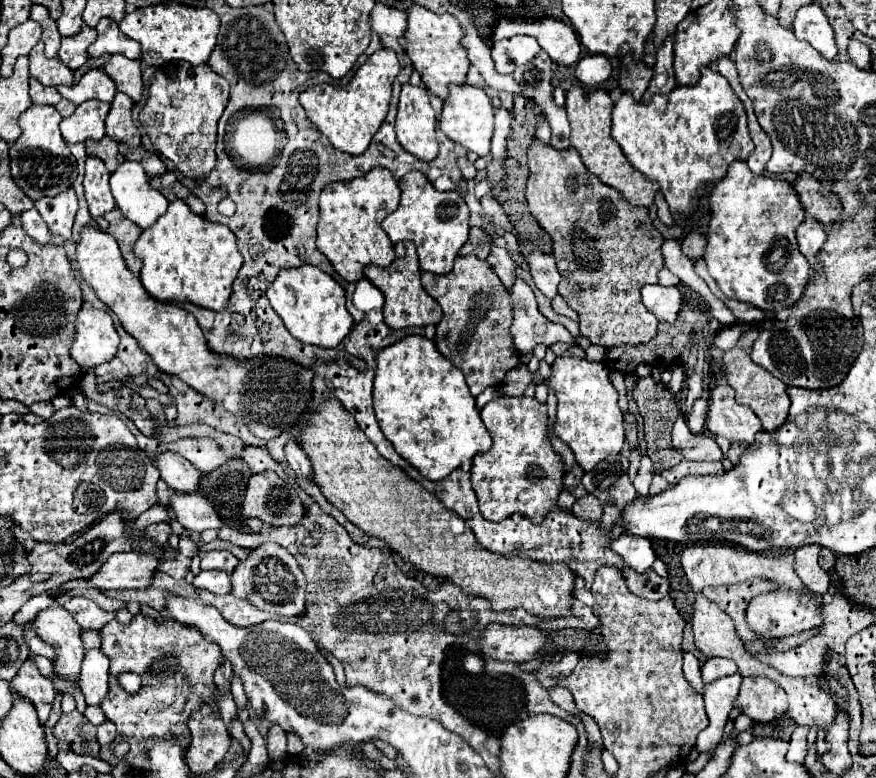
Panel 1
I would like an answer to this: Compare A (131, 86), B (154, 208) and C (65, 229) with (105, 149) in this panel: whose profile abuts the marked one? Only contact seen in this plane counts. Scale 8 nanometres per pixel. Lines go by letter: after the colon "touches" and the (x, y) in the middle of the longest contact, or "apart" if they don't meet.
A: apart
B: touches (117, 166)
C: apart

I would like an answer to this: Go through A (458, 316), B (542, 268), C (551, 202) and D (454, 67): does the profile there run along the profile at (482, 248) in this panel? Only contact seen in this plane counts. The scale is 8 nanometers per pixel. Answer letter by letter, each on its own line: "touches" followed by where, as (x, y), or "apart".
A: touches (473, 255)
B: apart
C: apart
D: apart

